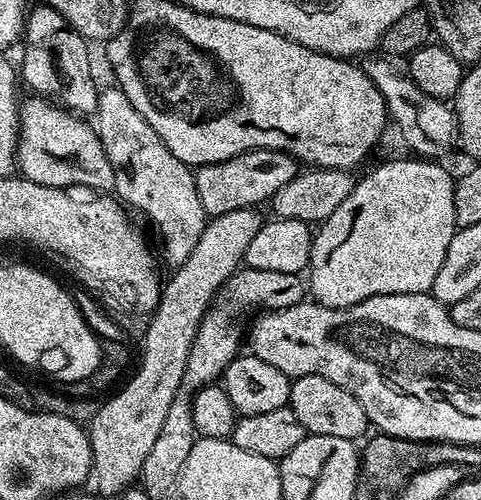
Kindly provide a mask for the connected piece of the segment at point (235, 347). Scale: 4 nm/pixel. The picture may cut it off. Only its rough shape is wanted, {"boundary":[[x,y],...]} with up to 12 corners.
{"boundary":[[240,268],[201,320],[182,389],[222,379],[239,315],[304,301],[298,274]]}

